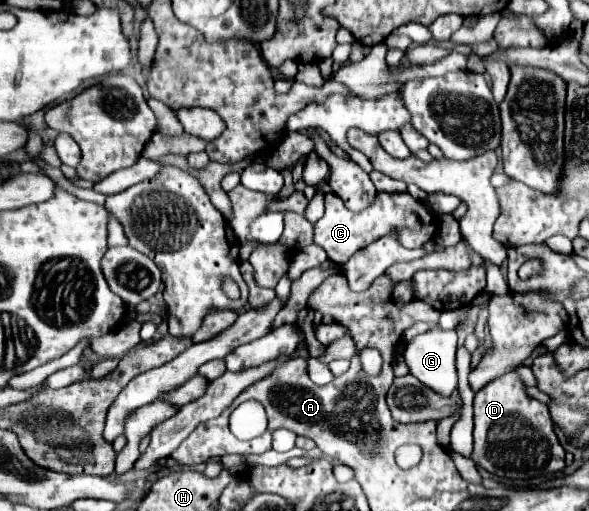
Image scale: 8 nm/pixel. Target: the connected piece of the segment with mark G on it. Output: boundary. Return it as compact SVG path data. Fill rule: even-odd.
M430 328L418 336L414 336L404 350L404 360L410 368L410 374L416 376L426 388L440 396L450 396L458 388L458 372L456 372L456 330Z

